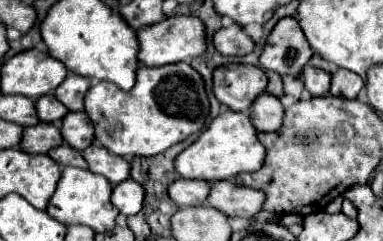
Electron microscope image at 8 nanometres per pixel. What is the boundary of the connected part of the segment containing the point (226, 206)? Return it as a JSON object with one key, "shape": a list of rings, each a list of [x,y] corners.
{"shape":[[[220,181],[212,185],[208,195],[208,205],[224,211],[230,219],[232,217],[254,217],[262,211],[266,195],[258,189],[242,187],[234,181]]]}

